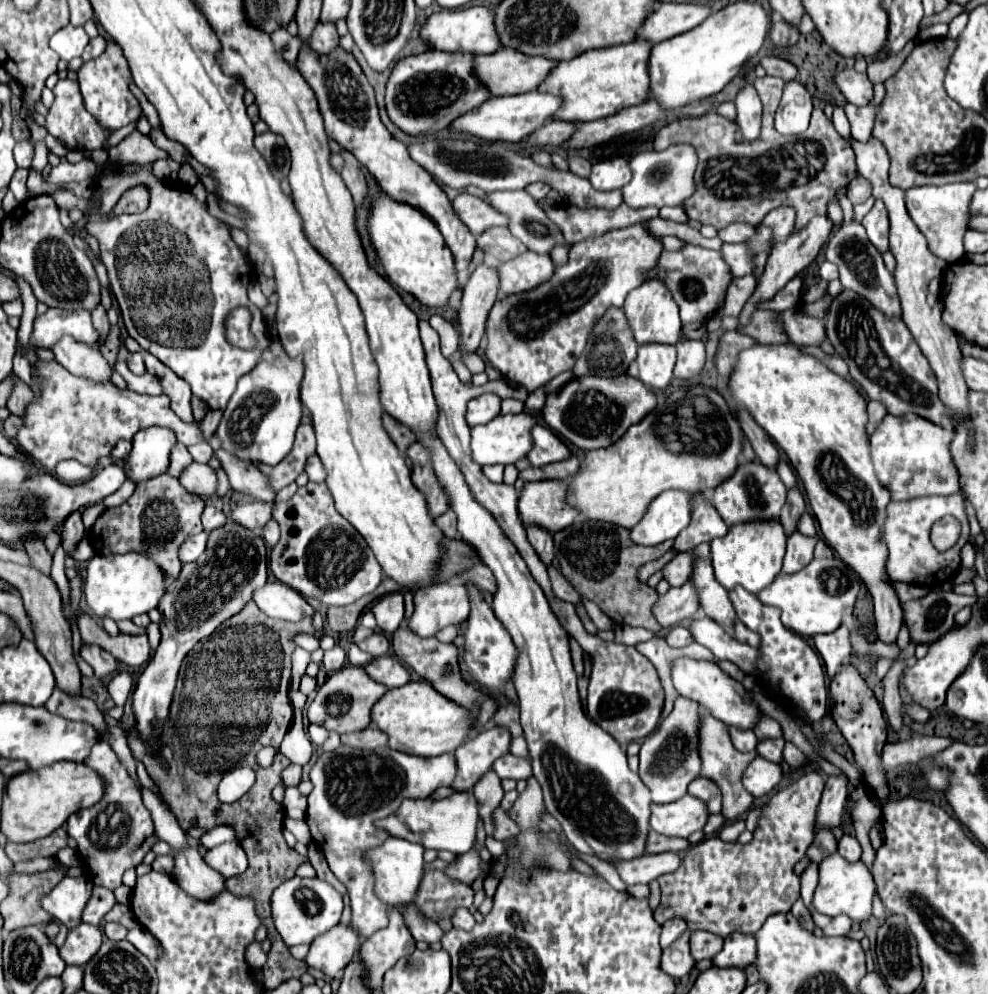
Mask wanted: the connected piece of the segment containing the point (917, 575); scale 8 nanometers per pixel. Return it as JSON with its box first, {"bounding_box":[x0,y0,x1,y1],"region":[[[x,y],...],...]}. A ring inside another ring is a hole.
{"bounding_box":[883,493,969,587],"region":[[[955,493],[949,497],[915,497],[911,501],[891,503],[887,507],[887,521],[883,525],[883,541],[889,549],[887,559],[887,573],[893,581],[903,581],[909,585],[923,585],[937,587],[939,583],[949,581],[955,571],[961,567],[959,551],[969,541],[969,519],[965,513],[965,499],[963,493]],[[945,515],[953,515],[961,521],[961,537],[955,547],[949,551],[937,551],[929,539],[931,527]]]}

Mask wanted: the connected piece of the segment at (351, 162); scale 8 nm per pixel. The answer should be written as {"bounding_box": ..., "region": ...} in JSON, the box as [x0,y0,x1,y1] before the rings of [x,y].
{"bounding_box":[341,151,369,205],"region":[[[345,151],[345,153],[341,153],[341,155],[343,155],[343,159],[345,159],[345,167],[343,167],[343,171],[341,171],[341,177],[343,177],[347,189],[351,191],[353,201],[355,201],[357,205],[361,205],[361,203],[367,199],[367,195],[369,195],[365,175],[363,175],[363,171],[359,169],[359,161],[357,161],[351,153]]]}

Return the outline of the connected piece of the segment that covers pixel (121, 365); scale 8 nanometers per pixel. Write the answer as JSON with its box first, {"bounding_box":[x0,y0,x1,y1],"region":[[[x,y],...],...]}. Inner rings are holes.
{"bounding_box":[114,361,161,395],"region":[[[124,361],[117,362],[114,366],[115,371],[127,381],[127,387],[135,393],[147,393],[147,395],[159,395],[161,393],[161,385],[159,379],[150,373],[145,373],[144,376],[135,376]]]}

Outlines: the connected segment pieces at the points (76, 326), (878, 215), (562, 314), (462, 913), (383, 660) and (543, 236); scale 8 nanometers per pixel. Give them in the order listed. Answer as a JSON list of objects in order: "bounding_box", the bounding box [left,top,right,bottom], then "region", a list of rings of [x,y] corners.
[{"bounding_box":[29,309,99,349],"region":[[[47,309],[43,315],[37,315],[33,323],[33,333],[29,345],[35,349],[51,349],[59,337],[69,335],[79,343],[95,345],[99,333],[91,323],[91,313],[79,311],[63,311],[63,309]]]},{"bounding_box":[863,201,889,251],"region":[[[875,201],[873,209],[863,217],[863,227],[867,229],[867,235],[871,239],[871,243],[879,249],[879,251],[887,251],[889,249],[889,219],[887,219],[887,209],[883,205],[883,201]]]},{"bounding_box":[487,223,663,391],"region":[[[643,223],[625,229],[615,229],[605,233],[603,237],[585,239],[571,245],[567,265],[557,267],[555,275],[547,283],[539,285],[533,291],[505,297],[503,301],[497,301],[493,305],[487,319],[487,361],[507,381],[523,385],[527,391],[535,391],[537,387],[545,385],[559,373],[573,369],[577,357],[585,349],[587,335],[593,323],[605,313],[607,307],[611,305],[623,307],[627,293],[643,283],[643,269],[651,269],[651,265],[659,261],[661,253],[663,241],[659,237],[651,237],[643,229]]]},{"bounding_box":[451,909,475,931],"region":[[[457,909],[451,921],[453,921],[455,929],[463,929],[463,931],[471,931],[475,925],[475,919],[473,919],[469,909]]]},{"bounding_box":[365,655,411,689],"region":[[[393,655],[377,657],[371,663],[367,663],[365,669],[367,669],[367,675],[373,677],[373,681],[379,681],[389,689],[391,687],[401,687],[401,685],[409,683],[409,679],[411,679],[407,669]]]},{"bounding_box":[489,191,567,253],"region":[[[495,191],[489,193],[491,203],[501,213],[509,215],[509,231],[535,253],[551,253],[555,245],[567,245],[559,227],[543,213],[531,195],[525,191]]]}]

